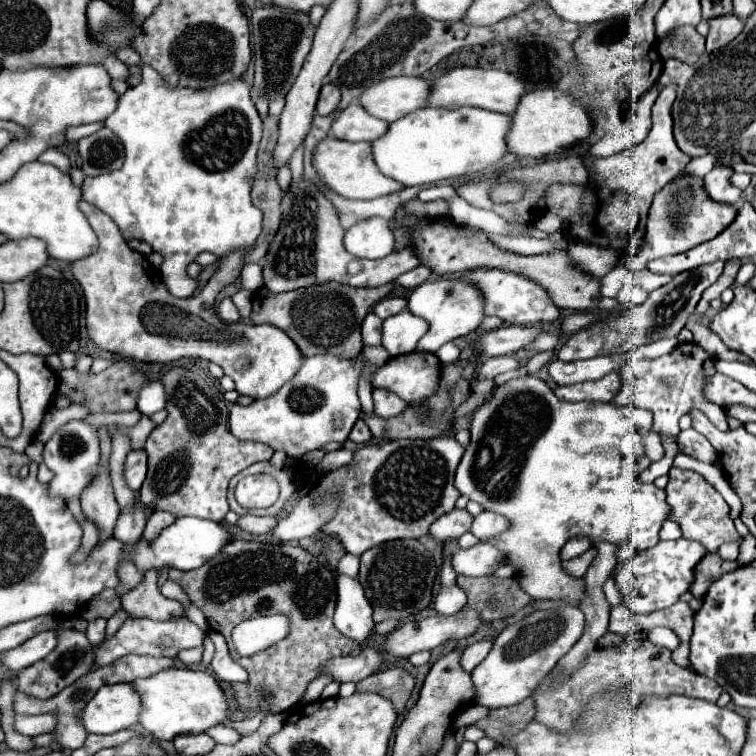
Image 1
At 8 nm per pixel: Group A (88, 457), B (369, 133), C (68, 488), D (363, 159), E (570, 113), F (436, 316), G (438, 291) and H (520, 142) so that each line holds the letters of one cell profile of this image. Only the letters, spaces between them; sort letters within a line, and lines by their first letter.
A C
B
D
E H
F G

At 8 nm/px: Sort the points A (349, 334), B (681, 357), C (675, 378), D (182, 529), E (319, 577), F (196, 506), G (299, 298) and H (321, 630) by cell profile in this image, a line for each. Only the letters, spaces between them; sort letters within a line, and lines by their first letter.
A G
B C
D
E H
F

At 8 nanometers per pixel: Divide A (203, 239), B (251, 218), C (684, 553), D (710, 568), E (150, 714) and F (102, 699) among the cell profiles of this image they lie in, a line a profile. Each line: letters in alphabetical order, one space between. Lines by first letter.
A B
C
D
E
F

